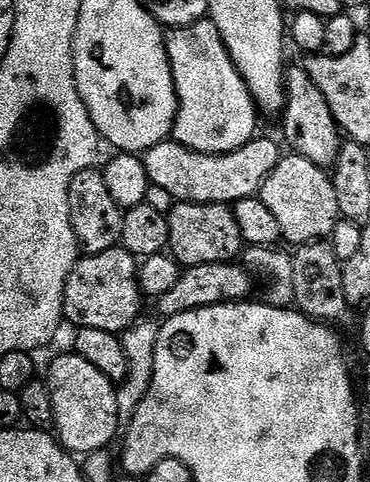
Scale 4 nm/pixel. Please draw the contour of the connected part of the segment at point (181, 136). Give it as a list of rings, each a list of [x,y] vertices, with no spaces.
[[[210,20],[195,22],[192,26],[177,26],[166,34],[168,43],[168,59],[172,65],[172,75],[176,81],[176,124],[175,141],[189,146],[203,154],[229,154],[242,148],[247,142],[257,137],[256,114],[258,107],[248,91],[248,85],[242,80],[238,68],[232,62],[230,52],[222,40],[222,32]]]

